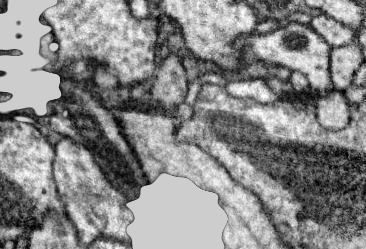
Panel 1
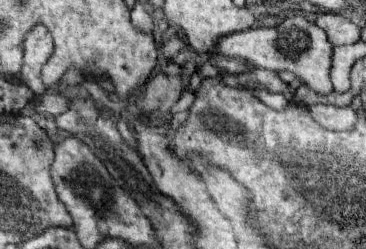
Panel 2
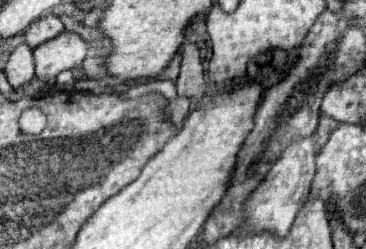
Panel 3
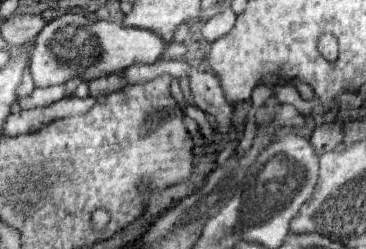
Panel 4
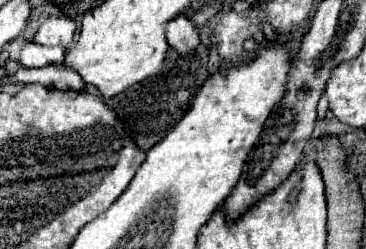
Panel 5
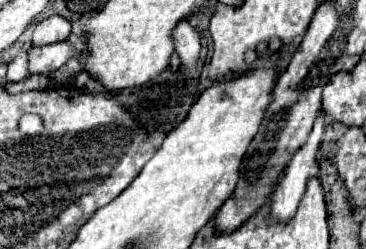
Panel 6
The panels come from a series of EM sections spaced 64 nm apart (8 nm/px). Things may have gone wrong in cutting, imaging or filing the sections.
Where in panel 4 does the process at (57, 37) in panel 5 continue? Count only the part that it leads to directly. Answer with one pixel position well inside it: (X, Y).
(21, 30)

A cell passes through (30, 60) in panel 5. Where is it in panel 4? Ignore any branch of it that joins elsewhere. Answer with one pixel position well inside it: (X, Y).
(71, 46)

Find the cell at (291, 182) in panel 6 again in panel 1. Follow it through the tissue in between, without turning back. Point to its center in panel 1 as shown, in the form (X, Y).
(97, 210)

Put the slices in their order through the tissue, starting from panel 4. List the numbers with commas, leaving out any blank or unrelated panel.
4, 2, 1, 3, 6, 5

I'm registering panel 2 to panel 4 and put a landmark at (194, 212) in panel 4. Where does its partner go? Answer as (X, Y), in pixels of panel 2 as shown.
(171, 212)

